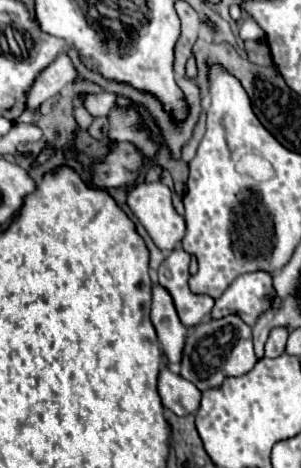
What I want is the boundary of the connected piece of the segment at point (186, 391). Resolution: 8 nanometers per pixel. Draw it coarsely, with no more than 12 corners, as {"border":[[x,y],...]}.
{"border":[[159,373],[163,405],[179,417],[197,413],[201,391],[191,381]]}

